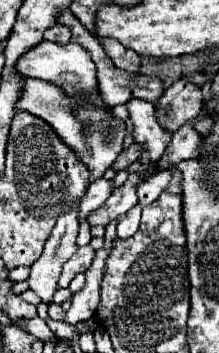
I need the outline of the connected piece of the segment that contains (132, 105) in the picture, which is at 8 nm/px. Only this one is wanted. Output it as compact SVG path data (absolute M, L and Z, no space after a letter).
M133 97L127 101L127 111L129 119L133 121L133 139L143 147L139 161L143 161L143 165L149 165L149 161L159 161L161 153L169 145L171 133L161 129L155 107Z

